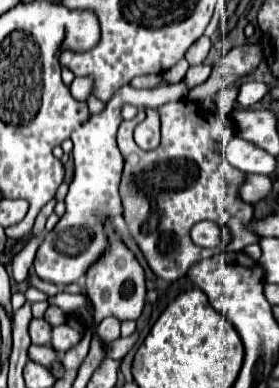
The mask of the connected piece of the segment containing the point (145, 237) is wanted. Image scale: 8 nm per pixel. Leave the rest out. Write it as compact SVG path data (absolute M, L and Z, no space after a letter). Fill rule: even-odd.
M178 100L170 102L158 108L160 120L162 120L162 130L160 130L160 146L156 150L140 150L132 138L132 132L136 124L140 124L146 118L146 112L140 110L132 120L126 120L118 128L118 148L124 158L124 170L122 170L122 180L120 180L120 198L122 198L122 216L128 226L130 236L134 242L140 246L150 270L162 278L162 280L178 280L182 278L188 268L204 258L210 258L214 254L220 254L224 250L228 252L240 252L244 246L258 242L256 234L248 230L248 222L254 218L254 210L250 204L242 202L238 192L236 192L236 176L230 174L226 178L226 172L222 168L224 156L218 147L226 147L235 136L235 126L232 119L228 118L223 126L212 126L213 124L200 116L200 108L194 102L188 100ZM200 220L212 220L218 226L228 226L232 232L232 240L228 244L220 244L216 248L200 248L190 240L190 228L200 222Z

